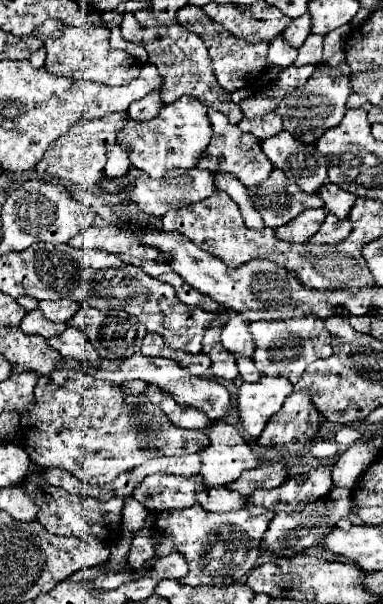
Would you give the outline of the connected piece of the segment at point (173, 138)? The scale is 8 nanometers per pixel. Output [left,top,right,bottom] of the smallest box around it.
[117,96,211,178]

